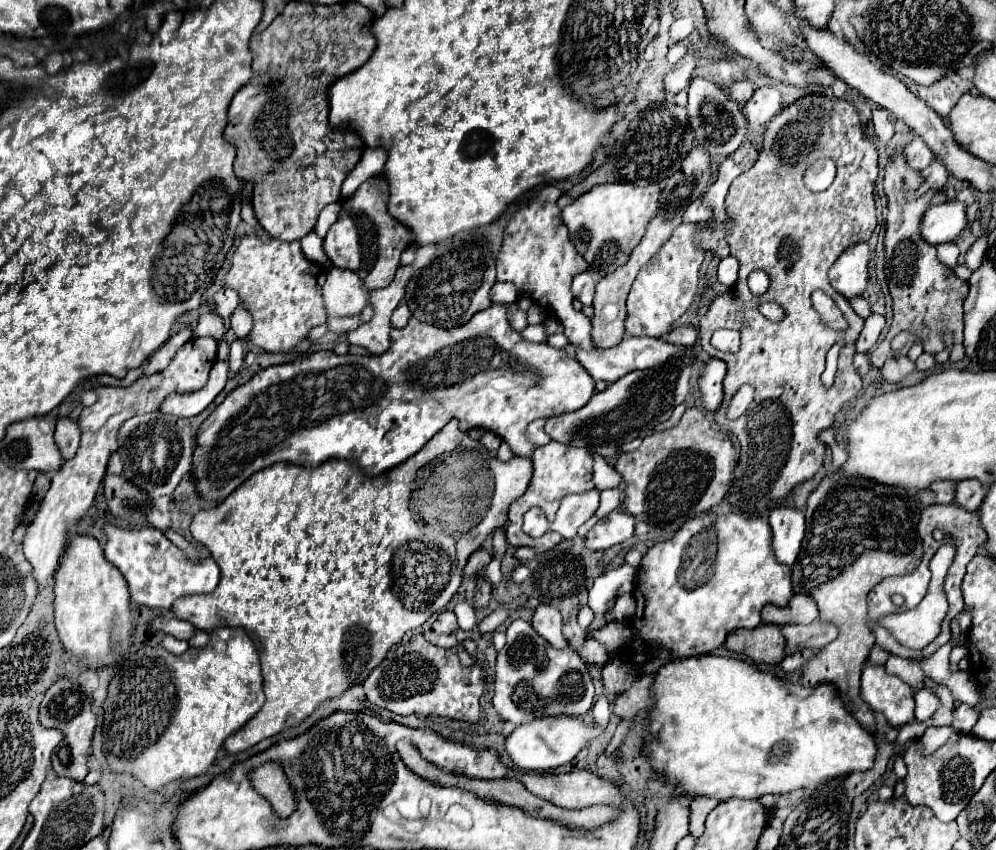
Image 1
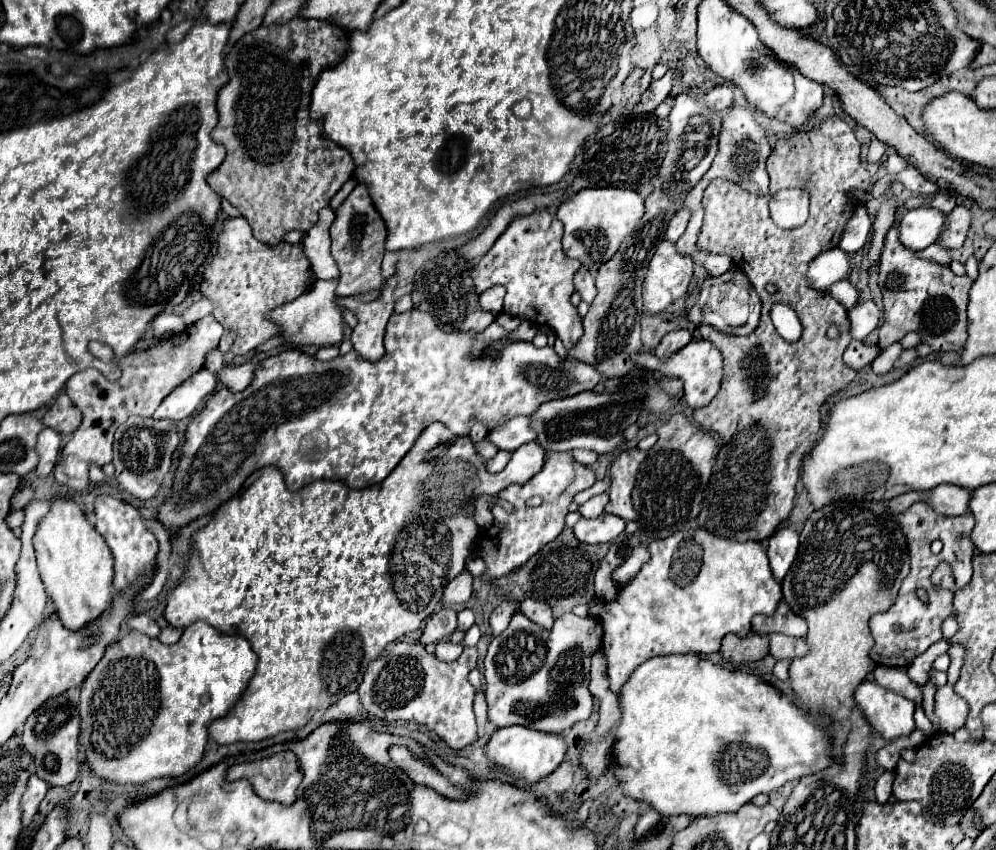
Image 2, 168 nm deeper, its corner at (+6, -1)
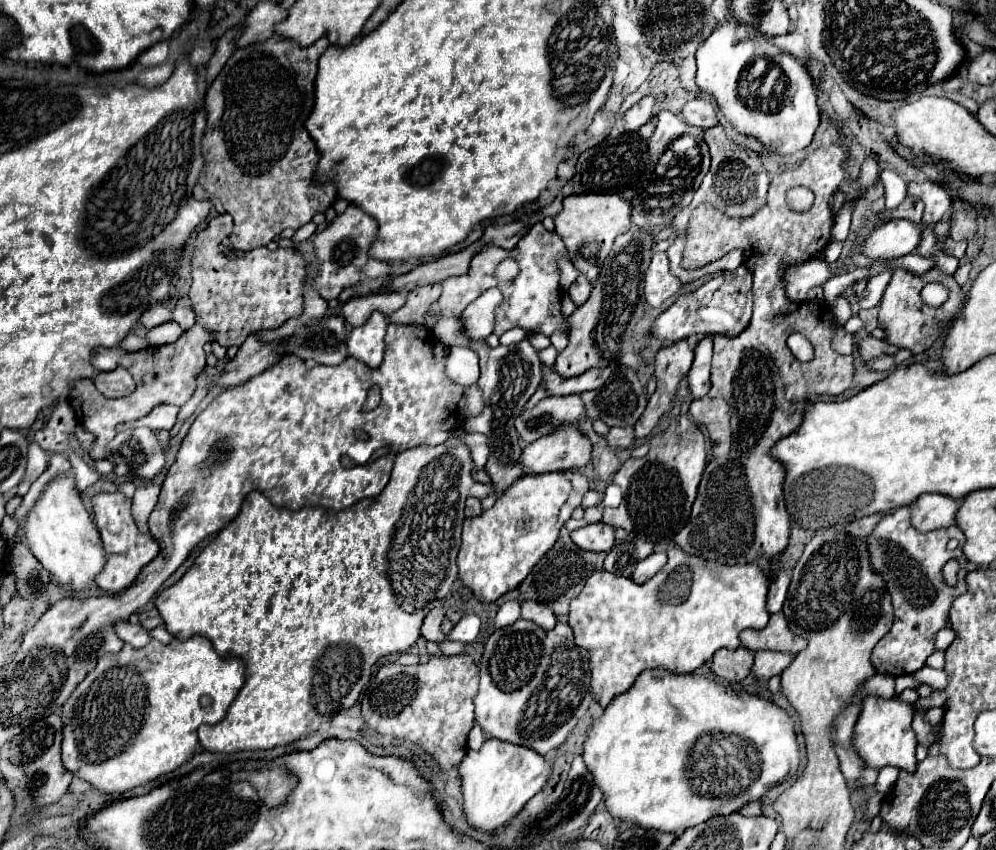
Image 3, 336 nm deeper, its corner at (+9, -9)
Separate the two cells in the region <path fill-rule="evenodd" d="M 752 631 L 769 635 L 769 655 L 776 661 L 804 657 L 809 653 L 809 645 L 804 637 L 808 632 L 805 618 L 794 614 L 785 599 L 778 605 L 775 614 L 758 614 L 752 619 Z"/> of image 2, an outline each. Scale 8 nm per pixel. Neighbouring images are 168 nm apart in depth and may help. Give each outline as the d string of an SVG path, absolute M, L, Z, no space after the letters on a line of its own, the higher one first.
M782 599L775 614L770 616L758 614L754 616L752 619L752 631L757 634L771 635L780 633L801 638L806 636L808 624L805 618L794 614L785 599Z
M773 633L769 635L769 641L769 655L775 657L776 661L781 659L792 661L794 658L804 657L810 650L804 637L796 638Z

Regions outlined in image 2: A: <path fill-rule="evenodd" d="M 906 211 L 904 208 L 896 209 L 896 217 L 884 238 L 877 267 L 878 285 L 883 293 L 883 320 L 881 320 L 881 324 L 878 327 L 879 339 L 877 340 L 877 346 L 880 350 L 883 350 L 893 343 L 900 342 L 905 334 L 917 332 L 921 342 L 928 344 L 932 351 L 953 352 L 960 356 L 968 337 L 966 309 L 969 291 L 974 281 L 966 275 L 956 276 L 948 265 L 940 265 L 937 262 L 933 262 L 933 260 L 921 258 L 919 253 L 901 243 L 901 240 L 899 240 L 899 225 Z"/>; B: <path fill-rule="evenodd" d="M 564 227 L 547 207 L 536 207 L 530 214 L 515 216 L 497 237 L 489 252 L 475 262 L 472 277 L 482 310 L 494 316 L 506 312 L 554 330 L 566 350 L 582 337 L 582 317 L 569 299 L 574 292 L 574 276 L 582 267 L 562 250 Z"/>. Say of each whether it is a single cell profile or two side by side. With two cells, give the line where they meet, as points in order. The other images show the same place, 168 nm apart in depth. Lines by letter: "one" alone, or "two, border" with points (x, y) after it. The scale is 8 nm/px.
A: one
B: two, border (479, 295), (490, 285), (500, 284), (505, 289), (503, 298), (504, 311)

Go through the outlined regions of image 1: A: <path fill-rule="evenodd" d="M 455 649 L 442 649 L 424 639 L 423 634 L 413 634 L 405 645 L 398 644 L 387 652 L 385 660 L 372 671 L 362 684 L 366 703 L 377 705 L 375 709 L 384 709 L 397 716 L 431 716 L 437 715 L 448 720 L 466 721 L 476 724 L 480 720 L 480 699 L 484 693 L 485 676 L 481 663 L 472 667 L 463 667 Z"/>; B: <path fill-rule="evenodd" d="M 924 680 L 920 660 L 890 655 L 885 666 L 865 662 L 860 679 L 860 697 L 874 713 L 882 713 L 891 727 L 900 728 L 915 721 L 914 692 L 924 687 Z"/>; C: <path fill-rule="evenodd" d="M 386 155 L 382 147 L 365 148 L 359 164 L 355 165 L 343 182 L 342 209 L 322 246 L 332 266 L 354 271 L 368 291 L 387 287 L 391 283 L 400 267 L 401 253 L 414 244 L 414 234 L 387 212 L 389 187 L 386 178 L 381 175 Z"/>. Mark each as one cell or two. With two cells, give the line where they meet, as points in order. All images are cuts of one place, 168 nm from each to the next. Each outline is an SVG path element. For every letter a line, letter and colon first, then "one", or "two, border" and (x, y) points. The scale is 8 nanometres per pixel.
A: one
B: two, border (884, 666), (890, 674), (904, 680), (914, 691)
C: two, border (380, 175), (372, 176), (365, 180), (351, 196), (344, 200)

